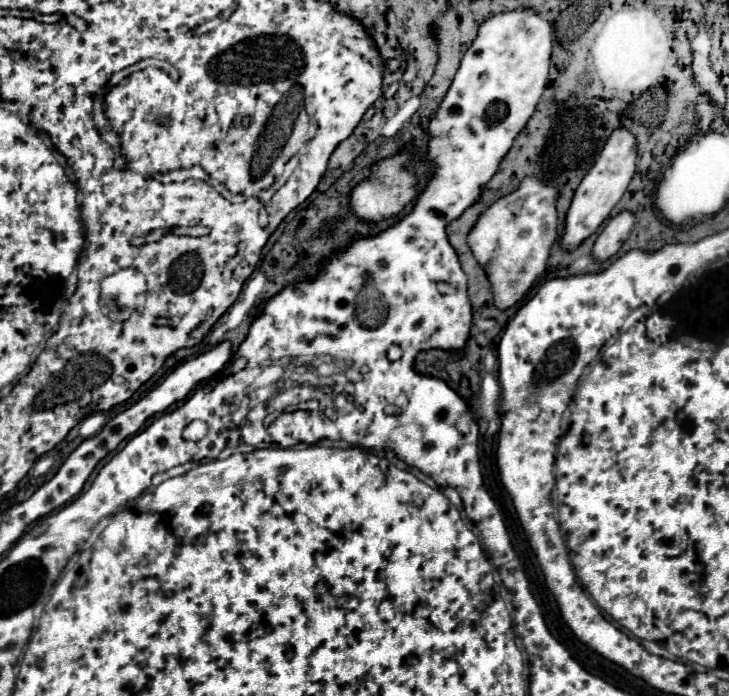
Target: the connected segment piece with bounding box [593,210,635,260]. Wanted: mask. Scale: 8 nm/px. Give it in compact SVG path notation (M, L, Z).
M629 210L619 212L615 218L609 220L609 224L599 234L599 238L597 238L595 246L593 246L593 256L597 260L607 260L613 254L617 254L621 244L627 240L633 226L635 226L633 212L629 212Z

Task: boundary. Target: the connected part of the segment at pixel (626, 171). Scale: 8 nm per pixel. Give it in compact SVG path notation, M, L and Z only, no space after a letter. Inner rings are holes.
M615 128L609 134L609 140L605 142L599 158L595 160L593 168L585 174L579 188L575 190L571 208L565 218L565 236L563 236L563 248L573 250L577 248L587 236L591 236L601 222L609 216L613 206L621 200L625 194L637 166L637 142L629 128Z

